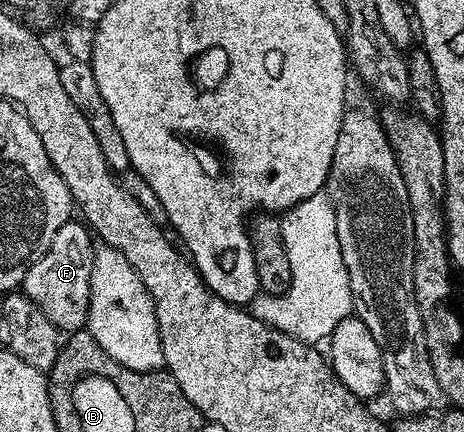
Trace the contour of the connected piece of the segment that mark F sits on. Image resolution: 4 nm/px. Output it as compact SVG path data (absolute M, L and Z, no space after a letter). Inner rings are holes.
M68 221L65 225L61 225L61 229L57 229L57 237L53 237L47 252L28 267L21 284L22 294L28 295L41 309L41 313L45 313L45 317L49 317L49 321L53 321L53 325L63 333L82 331L87 325L91 300L91 274L96 249L96 244L91 243L91 239L93 240L92 232L82 222Z

